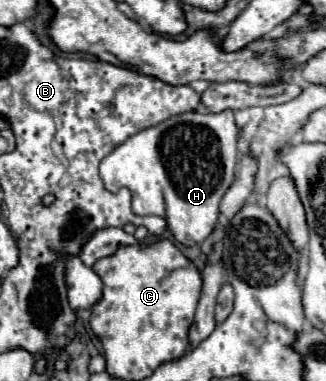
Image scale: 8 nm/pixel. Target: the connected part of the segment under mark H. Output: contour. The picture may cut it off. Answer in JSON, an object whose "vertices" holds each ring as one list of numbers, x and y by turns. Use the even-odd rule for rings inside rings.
{"vertices":[[196,110,168,118,118,144,102,162,100,176,110,192,128,188,137,215,162,216,184,246,200,244,218,222,218,204,234,182,238,162,238,128,234,112,200,114]]}

